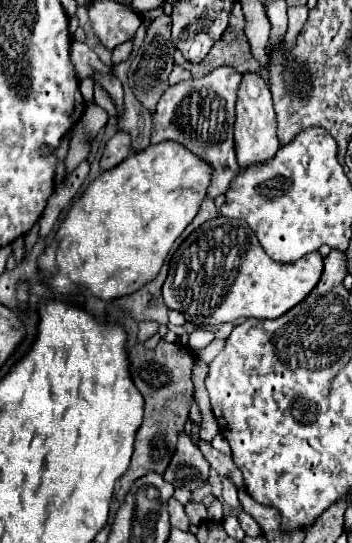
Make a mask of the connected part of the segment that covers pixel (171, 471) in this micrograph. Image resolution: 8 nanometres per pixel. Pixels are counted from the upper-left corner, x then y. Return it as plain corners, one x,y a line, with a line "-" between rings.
181,434
181,440
177,444
177,452
171,458
171,464
163,478
171,482
175,488
189,488
197,490
209,480
211,466
201,454
201,450
193,444
189,434

